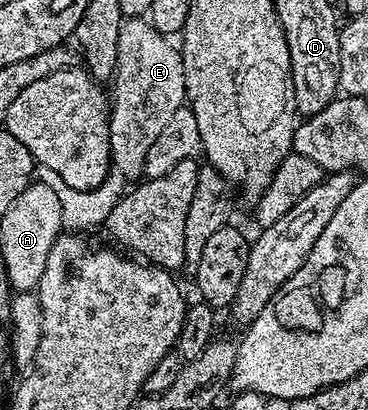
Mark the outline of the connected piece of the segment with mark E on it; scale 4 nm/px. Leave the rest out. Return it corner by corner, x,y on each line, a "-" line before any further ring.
144,17
125,18
120,26
112,91
110,87
108,128
112,167
121,171
128,181
139,180
144,175
146,155
154,141
158,141
162,129
170,125
170,117
174,117
174,113
186,103
182,57
172,43
169,36
158,33
158,29
154,29

